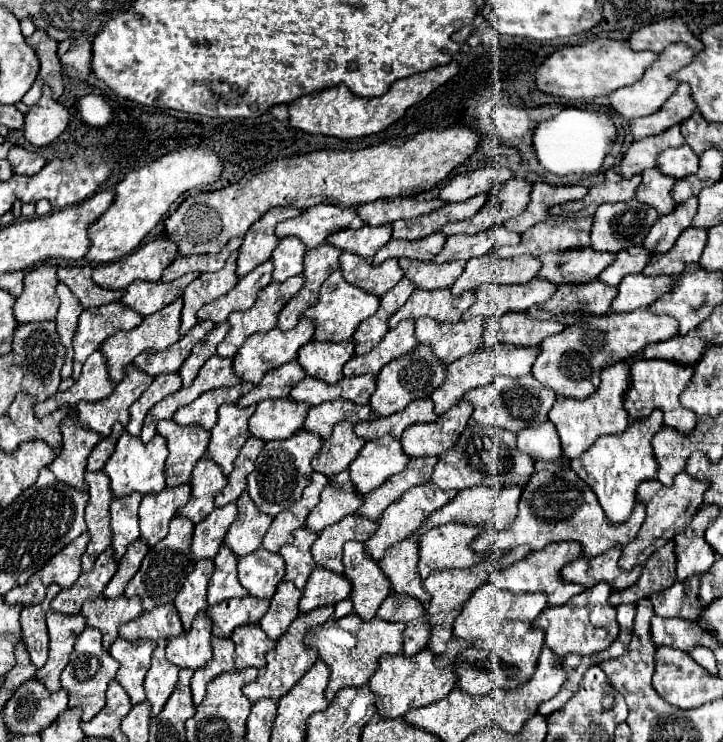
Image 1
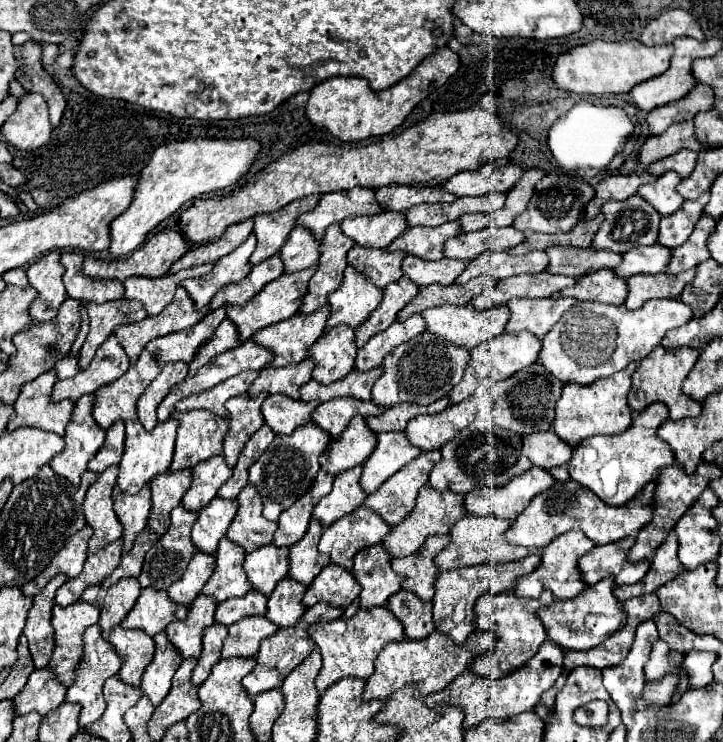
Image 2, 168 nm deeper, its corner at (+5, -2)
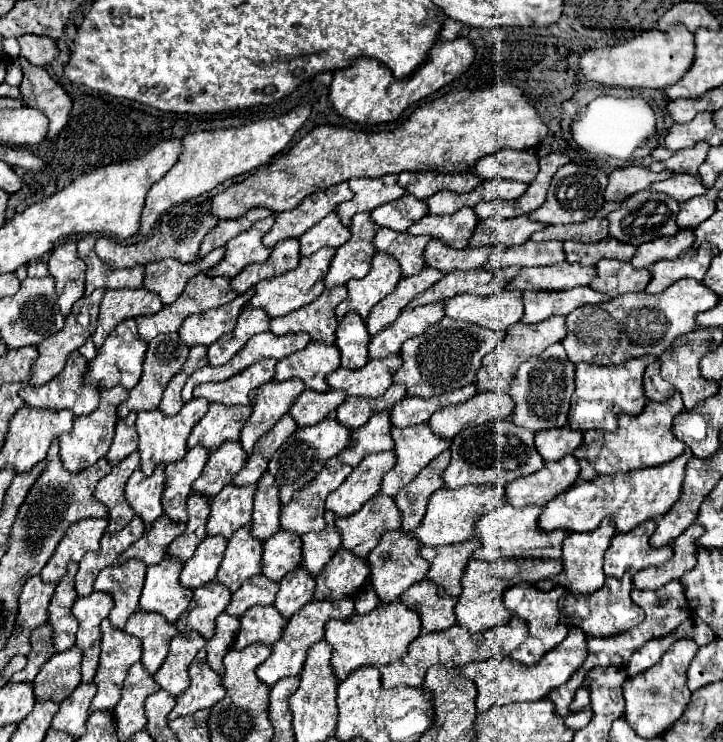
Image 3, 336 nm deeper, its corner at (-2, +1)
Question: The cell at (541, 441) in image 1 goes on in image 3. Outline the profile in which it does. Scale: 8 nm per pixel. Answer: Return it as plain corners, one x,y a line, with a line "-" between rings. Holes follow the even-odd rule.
568,426
564,428
550,428
550,430
540,430
534,436
534,444
538,454
546,460
562,460
570,456
582,442
582,432
572,430

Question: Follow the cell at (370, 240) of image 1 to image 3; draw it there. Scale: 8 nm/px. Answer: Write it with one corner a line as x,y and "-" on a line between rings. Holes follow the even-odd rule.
404,194
402,198
382,204
370,212
376,226
380,226
380,228
386,226
386,228
398,230
398,232
408,230
412,224
416,224
426,214
428,214
426,202
422,202
410,194

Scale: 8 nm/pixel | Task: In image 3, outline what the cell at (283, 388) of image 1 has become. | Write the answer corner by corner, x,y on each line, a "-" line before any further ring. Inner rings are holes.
314,342
308,344
302,352
294,352
286,360
276,364
274,380
288,380
298,378
304,382
306,388
316,392
326,392
326,376
340,366
340,352
338,348

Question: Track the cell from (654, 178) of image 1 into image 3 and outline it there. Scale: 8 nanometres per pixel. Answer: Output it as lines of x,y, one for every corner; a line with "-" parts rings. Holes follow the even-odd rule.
672,174
668,180
654,182
650,188
656,190
656,192
664,192
678,202
686,202
686,200
706,192
700,178
694,176
694,174

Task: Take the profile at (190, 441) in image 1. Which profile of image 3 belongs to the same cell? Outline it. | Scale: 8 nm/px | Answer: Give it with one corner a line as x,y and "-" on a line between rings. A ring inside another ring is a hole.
210,404
204,418
188,436
188,448
202,446
206,450
216,450
224,442
236,442
240,436
240,428
244,426
250,412
252,406

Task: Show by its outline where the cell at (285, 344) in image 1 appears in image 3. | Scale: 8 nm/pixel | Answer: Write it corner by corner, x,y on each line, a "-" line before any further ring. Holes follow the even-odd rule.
338,286
332,292
324,290
322,296
318,296
314,302
308,306
302,306
300,310
282,316
282,318
272,318
270,322
270,332
276,336
284,334
298,334
306,332
310,334
312,342
324,342
324,344
334,344
334,332
338,328
338,320
334,316
334,308
346,300
346,286

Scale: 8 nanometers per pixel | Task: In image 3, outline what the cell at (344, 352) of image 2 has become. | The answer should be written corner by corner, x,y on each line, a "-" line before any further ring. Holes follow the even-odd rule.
348,312
336,330
336,346
340,350
340,366
348,370
358,370
368,362
368,340
364,320
356,312

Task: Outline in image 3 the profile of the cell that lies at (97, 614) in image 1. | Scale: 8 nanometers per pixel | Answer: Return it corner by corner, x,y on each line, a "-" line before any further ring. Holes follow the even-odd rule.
130,560
124,566
108,566
94,580
94,590
106,592
114,600
114,608
108,616
114,628
124,628
128,618
138,608
138,598
146,578
146,564

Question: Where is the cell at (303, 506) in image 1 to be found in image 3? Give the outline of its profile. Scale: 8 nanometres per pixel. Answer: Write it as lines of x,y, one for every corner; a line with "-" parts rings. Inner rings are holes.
338,458
328,460
322,472
306,484
306,488
298,490
290,502
290,506
282,508
280,522
282,528
296,534
318,532
324,528
324,500
330,492
334,492
346,476
352,472
350,466
342,464

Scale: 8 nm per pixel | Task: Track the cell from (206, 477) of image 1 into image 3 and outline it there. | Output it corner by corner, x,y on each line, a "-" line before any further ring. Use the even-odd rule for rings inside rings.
238,442
222,444
208,456
208,462
200,478
194,482
192,490
198,490
202,496
208,498
216,496
226,484
232,482
232,478
238,474
244,462
246,462
246,452

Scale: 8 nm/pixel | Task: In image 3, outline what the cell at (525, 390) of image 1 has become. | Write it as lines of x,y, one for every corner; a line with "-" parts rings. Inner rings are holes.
552,344
540,356
532,358
530,362
524,362
518,368
518,372
508,388
508,394
512,396
512,400
516,404
516,408
512,412
514,424
528,428
530,432
566,426
572,392
574,392
574,366
566,360
566,352
564,352
562,344

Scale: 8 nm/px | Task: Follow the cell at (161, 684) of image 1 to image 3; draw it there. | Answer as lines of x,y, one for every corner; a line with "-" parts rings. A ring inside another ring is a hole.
180,632
174,636
174,640
170,640
170,652
164,664
154,674
154,680
160,684
160,688
170,692
170,696
182,694
190,684
188,666
204,646
206,640
198,632

